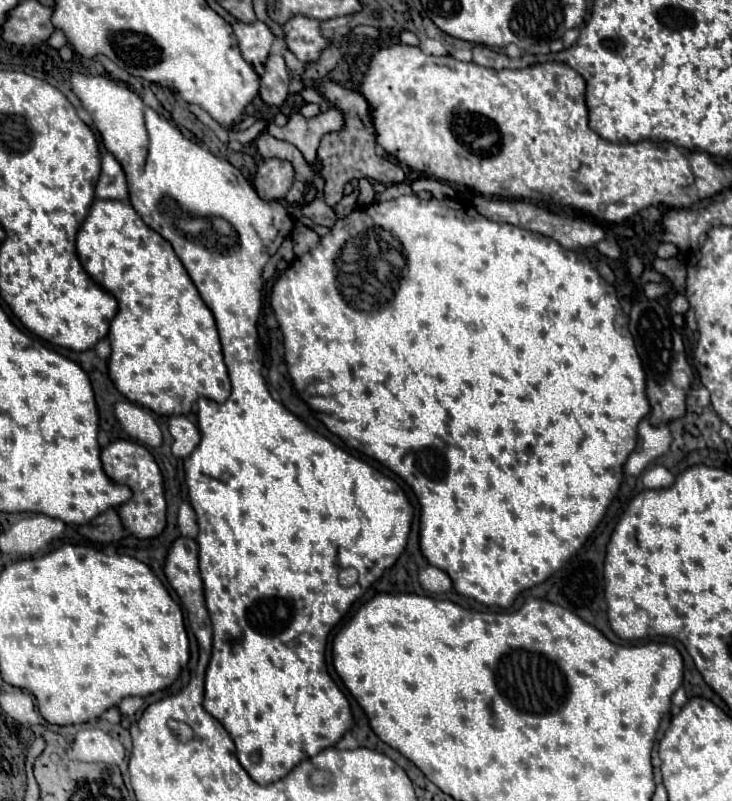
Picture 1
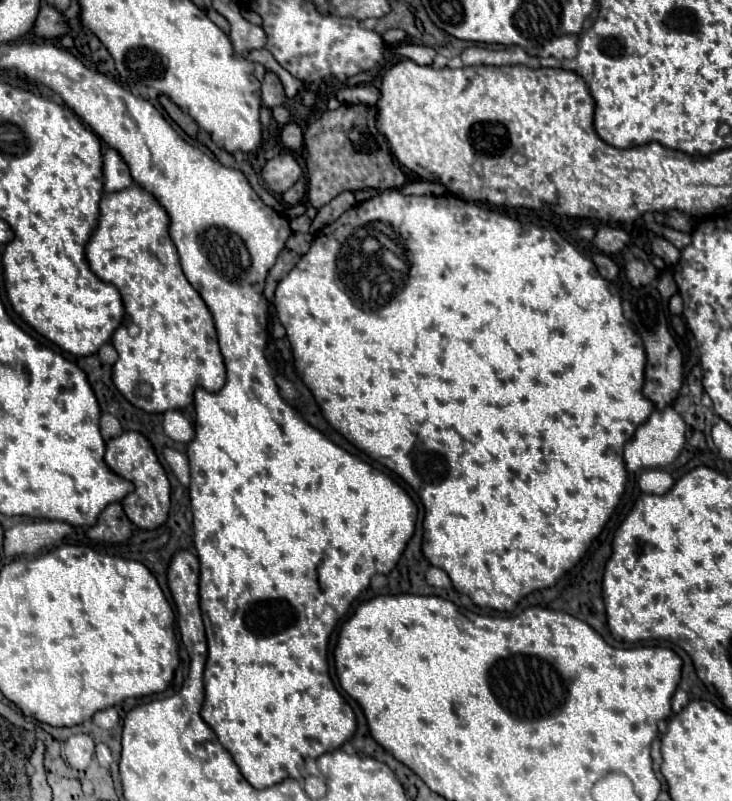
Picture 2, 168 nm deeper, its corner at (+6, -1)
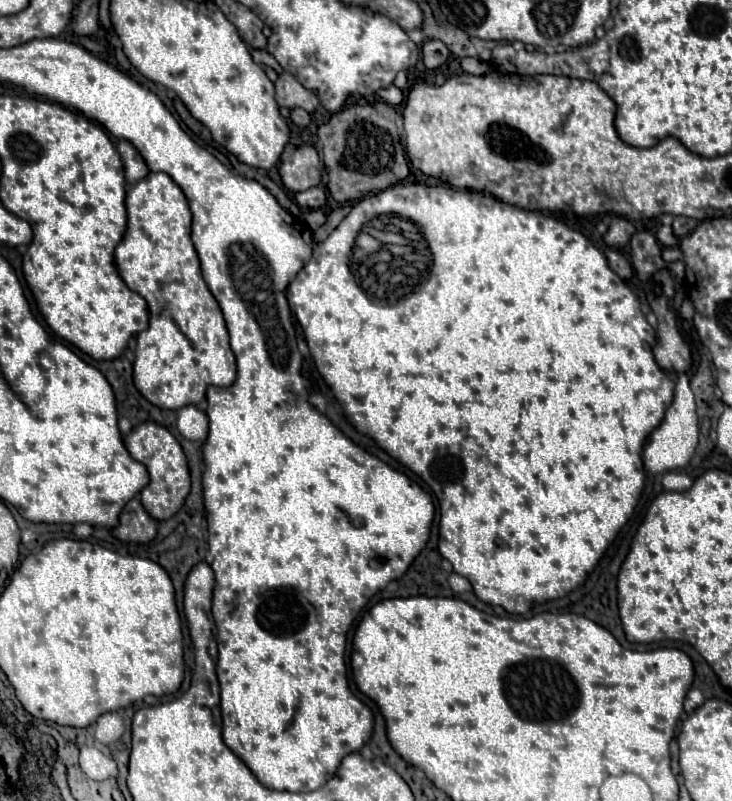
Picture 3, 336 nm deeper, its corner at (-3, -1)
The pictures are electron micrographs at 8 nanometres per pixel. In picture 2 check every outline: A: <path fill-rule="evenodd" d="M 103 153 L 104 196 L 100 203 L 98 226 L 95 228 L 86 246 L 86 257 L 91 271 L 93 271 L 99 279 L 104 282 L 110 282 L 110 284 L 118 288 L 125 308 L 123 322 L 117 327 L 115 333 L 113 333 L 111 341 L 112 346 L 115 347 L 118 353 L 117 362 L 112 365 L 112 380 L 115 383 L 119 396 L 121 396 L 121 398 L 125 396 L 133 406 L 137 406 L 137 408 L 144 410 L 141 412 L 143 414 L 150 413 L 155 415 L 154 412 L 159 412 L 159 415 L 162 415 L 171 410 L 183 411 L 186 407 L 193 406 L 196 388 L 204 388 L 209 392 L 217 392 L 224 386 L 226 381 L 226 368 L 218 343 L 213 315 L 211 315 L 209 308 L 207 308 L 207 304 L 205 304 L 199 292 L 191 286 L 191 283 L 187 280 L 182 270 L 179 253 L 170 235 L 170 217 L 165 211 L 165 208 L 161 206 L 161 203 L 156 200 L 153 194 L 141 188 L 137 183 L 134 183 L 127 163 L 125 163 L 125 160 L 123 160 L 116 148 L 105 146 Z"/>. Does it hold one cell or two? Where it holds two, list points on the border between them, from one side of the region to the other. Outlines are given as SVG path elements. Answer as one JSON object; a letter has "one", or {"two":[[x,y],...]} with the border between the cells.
{"A":{"two":[[134,183],[122,189],[104,193]]}}

